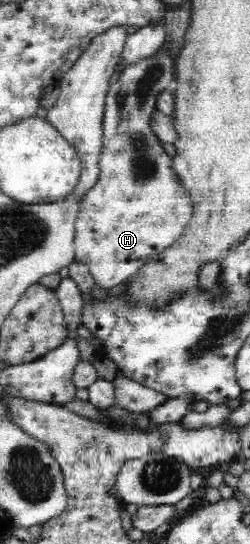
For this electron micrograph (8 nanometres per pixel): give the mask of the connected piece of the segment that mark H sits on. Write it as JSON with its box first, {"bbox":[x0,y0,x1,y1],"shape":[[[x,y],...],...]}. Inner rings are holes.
{"bbox":[74,42,194,300],"shape":[[[164,42],[155,54],[138,63],[128,65],[112,84],[105,98],[102,114],[102,146],[98,154],[98,180],[92,189],[86,192],[81,201],[74,224],[75,261],[83,263],[94,277],[95,286],[91,290],[91,300],[96,290],[110,289],[125,282],[138,270],[150,262],[154,256],[172,246],[183,234],[191,222],[194,206],[186,198],[187,191],[182,190],[182,182],[174,178],[173,158],[164,151],[162,142],[151,127],[151,118],[157,110],[157,98],[161,92],[171,88],[176,55]]]}

